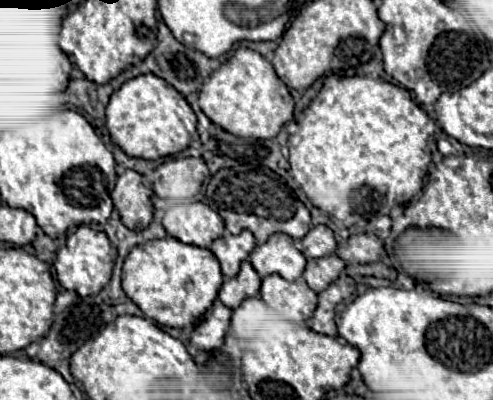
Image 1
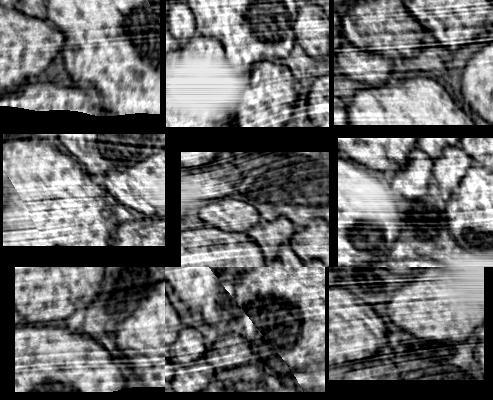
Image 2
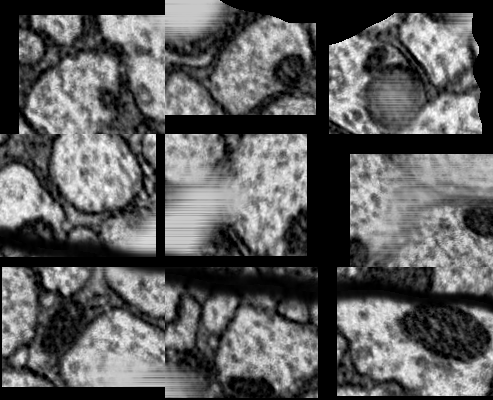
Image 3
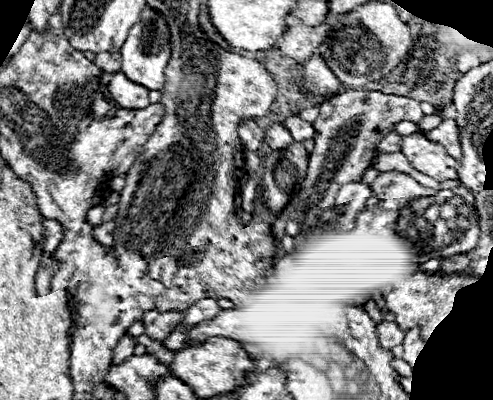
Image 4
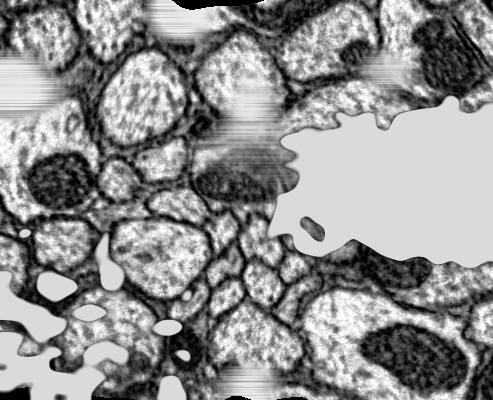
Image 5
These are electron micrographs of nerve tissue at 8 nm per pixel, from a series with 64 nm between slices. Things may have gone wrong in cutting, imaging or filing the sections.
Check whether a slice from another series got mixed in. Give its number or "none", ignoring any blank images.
4

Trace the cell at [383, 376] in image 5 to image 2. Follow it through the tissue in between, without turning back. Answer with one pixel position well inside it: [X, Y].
[152, 47]

